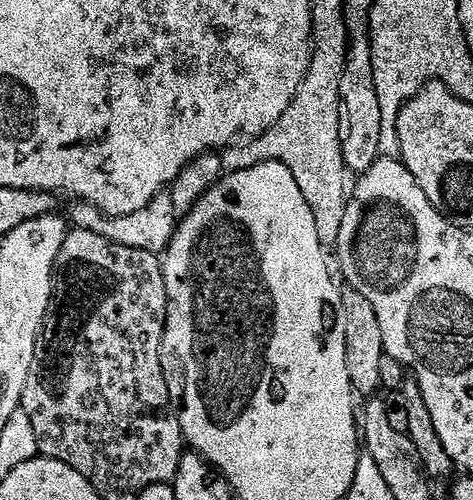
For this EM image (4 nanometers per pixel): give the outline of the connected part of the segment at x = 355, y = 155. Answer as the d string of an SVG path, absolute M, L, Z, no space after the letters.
M353 44L347 67L342 77L340 96L344 110L346 136L343 138L343 160L354 175L361 175L370 170L380 157L379 140L382 122L380 101L383 96L376 83L378 73L373 65L371 48Z

